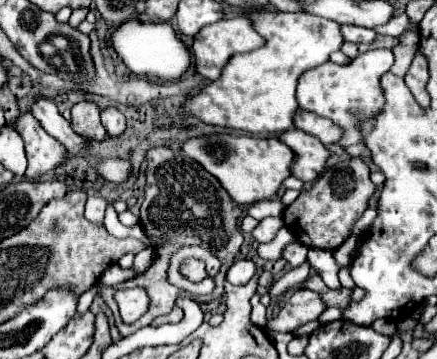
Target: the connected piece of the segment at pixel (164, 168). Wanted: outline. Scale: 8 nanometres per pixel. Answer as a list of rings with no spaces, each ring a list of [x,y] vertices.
[[[168,147],[150,149],[146,159],[148,159],[146,197],[144,197],[142,207],[140,207],[140,225],[146,229],[148,235],[168,237],[170,243],[166,247],[156,249],[158,257],[156,257],[154,265],[142,277],[132,279],[134,283],[132,281],[126,283],[128,287],[144,287],[151,299],[148,313],[142,315],[136,323],[128,325],[120,319],[118,305],[116,299],[114,299],[116,285],[114,287],[100,285],[100,293],[102,293],[104,301],[110,305],[112,313],[114,313],[114,319],[116,319],[116,327],[118,327],[122,337],[132,335],[134,331],[151,325],[157,317],[170,313],[172,307],[176,305],[176,297],[188,297],[198,304],[219,300],[216,299],[216,281],[214,291],[206,296],[191,295],[178,289],[172,283],[168,283],[168,273],[166,271],[168,271],[170,258],[176,250],[199,243],[206,249],[212,249],[222,261],[220,272],[216,277],[224,275],[224,281],[222,281],[222,285],[224,285],[226,272],[234,263],[234,255],[242,247],[242,233],[240,233],[240,227],[238,227],[238,219],[244,213],[244,205],[238,205],[226,193],[226,189],[220,185],[220,181],[214,175],[210,175],[200,163],[196,163],[188,155],[182,155],[182,151],[172,151]]]

